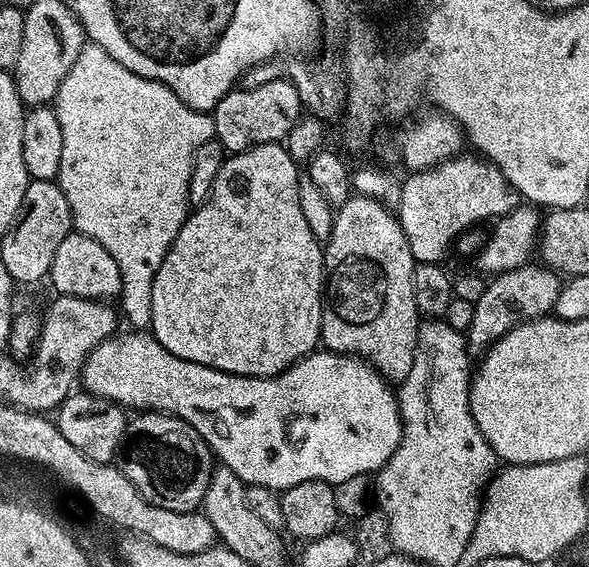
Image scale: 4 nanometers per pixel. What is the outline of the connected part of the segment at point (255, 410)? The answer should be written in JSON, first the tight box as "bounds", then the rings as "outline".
{"bounds":[80,331,402,491],"outline":[[[126,331],[121,335],[108,337],[95,346],[86,357],[80,372],[80,385],[83,390],[97,397],[103,397],[109,401],[114,401],[120,406],[130,411],[161,411],[173,413],[175,417],[181,417],[187,421],[194,430],[208,443],[210,452],[221,464],[228,466],[241,481],[247,485],[259,485],[265,489],[275,491],[285,491],[296,487],[296,483],[308,483],[309,481],[327,481],[330,485],[344,483],[344,479],[353,477],[364,477],[377,474],[382,464],[393,455],[396,447],[402,438],[402,420],[398,410],[398,398],[391,382],[385,377],[381,377],[368,361],[363,361],[361,357],[347,355],[345,353],[331,353],[329,351],[315,351],[307,357],[303,357],[290,368],[279,373],[277,377],[241,377],[235,373],[225,373],[219,369],[209,369],[200,363],[192,363],[188,359],[180,359],[172,355],[161,345],[156,338],[146,331]]]}

